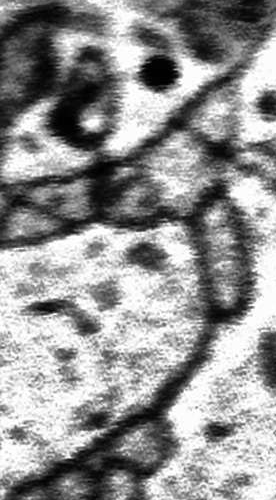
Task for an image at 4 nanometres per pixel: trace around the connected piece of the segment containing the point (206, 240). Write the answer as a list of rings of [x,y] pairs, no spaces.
[[[219,200],[213,205],[205,204],[199,210],[198,249],[202,254],[206,289],[211,304],[213,301],[220,309],[236,311],[241,308],[246,297],[246,241],[235,211],[227,200]]]

